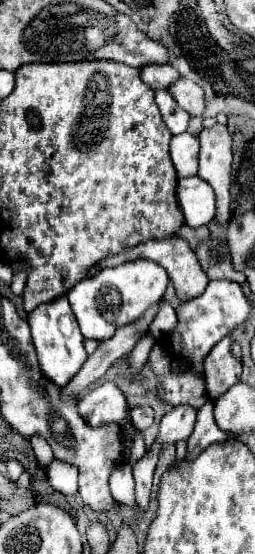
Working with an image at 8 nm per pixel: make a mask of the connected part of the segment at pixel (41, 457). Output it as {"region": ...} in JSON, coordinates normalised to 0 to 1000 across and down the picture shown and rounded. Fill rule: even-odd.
{"region":[[[129,787],[122,791],[122,805],[129,805],[129,816],[137,816],[137,827],[145,834],[176,845],[200,830],[208,830],[208,816],[200,816],[200,805],[176,805],[176,798],[161,794],[161,787]]]}

